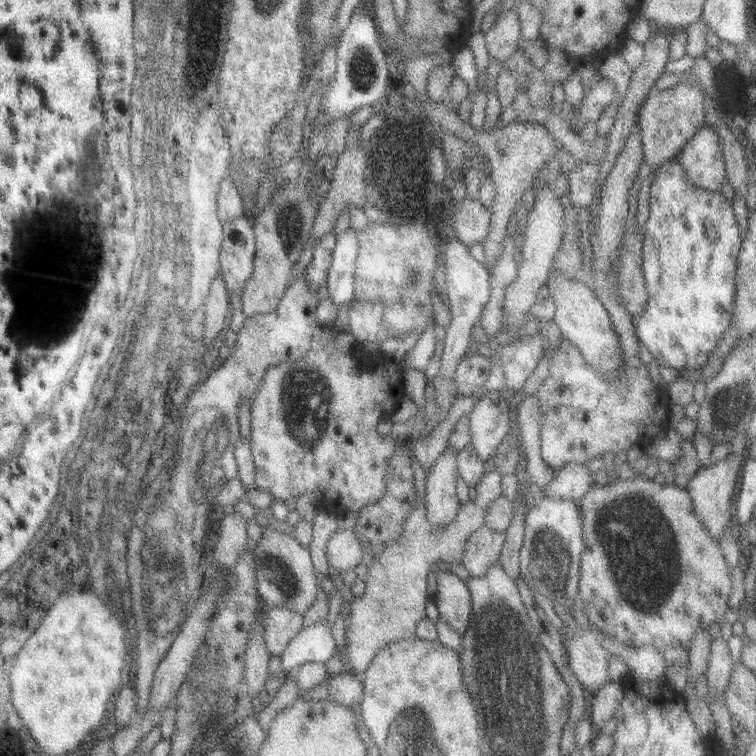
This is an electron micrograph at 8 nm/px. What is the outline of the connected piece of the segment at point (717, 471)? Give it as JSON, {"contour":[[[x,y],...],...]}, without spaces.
{"contour":[[[744,454],[726,455],[725,458],[717,460],[715,464],[711,464],[709,467],[700,467],[685,485],[684,489],[691,499],[691,507],[693,507],[695,516],[717,542],[721,539],[721,531],[733,521],[733,498],[737,488],[738,474],[745,459]]]}

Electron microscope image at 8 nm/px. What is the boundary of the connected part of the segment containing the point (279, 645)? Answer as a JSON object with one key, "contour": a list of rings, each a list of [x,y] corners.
{"contour":[[[263,605],[260,623],[263,626],[263,643],[269,656],[279,656],[289,640],[302,629],[302,614],[291,612],[281,605]]]}

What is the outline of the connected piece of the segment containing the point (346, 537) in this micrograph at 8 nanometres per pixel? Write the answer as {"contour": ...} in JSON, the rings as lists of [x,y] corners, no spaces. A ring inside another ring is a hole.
{"contour":[[[353,528],[337,529],[327,539],[324,554],[329,568],[343,574],[357,564],[367,564],[371,556],[363,550],[361,540],[353,534]]]}

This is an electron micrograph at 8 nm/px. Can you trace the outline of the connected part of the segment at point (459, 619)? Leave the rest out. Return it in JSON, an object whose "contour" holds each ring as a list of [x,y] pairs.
{"contour":[[[437,571],[435,575],[435,607],[438,618],[460,636],[467,630],[471,603],[467,585],[453,572]]]}

